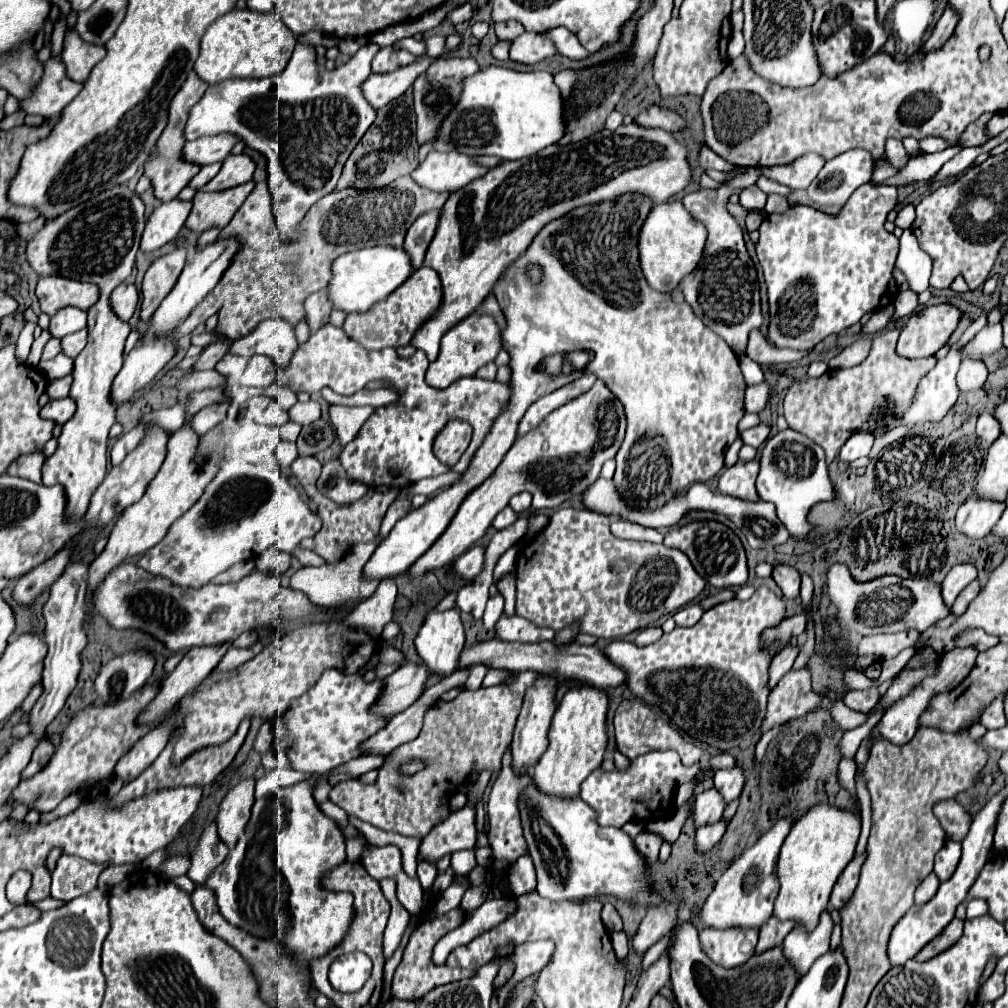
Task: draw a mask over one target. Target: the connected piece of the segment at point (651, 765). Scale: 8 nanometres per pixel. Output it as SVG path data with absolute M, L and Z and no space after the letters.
M654 750L654 752L648 752L648 754L642 754L638 758L634 758L630 762L628 768L624 770L602 770L602 768L596 768L584 782L582 782L582 792L580 792L580 798L598 814L596 822L598 826L612 826L612 828L622 828L626 822L648 822L648 820L654 820L654 818L668 818L672 812L674 812L674 792L680 784L684 782L690 782L696 778L700 766L684 766L680 762L680 756L674 752L674 750Z

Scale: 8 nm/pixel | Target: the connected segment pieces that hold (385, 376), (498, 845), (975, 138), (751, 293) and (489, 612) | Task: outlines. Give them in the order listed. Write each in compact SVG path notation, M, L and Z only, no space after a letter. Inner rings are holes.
M328 324L320 328L316 334L312 334L310 340L296 350L286 370L288 370L288 380L294 380L294 370L312 370L312 374L316 370L322 386L328 386L344 396L362 390L372 380L388 380L396 386L400 394L400 402L392 406L376 408L376 416L372 416L372 420L364 424L360 436L352 444L344 446L340 454L340 462L352 480L364 482L368 486L384 484L384 486L402 488L422 478L440 476L450 470L464 472L474 452L482 444L484 436L490 432L494 416L498 416L498 412L504 410L510 392L508 384L498 384L494 380L486 382L476 376L460 378L458 382L450 384L450 388L436 390L424 382L426 368L428 368L428 358L420 350L416 350L414 356L406 360L398 358L396 350L392 348L366 350L358 342L350 340L342 328L334 328L332 324ZM452 418L468 420L470 426L474 428L474 434L468 450L460 456L460 460L452 468L448 468L434 456L432 442L436 434L444 428L444 424Z
M510 748L506 750L504 758L502 758L502 770L496 778L496 782L492 784L492 792L490 792L490 800L488 800L488 840L490 840L490 848L494 852L494 858L504 858L508 862L516 862L516 858L528 854L528 846L524 842L522 836L522 828L520 828L520 818L518 818L518 794L520 790L524 790L530 782L530 776L518 778L514 768L512 768L512 754Z
M982 114L978 120L974 120L964 132L962 136L952 144L952 146L960 146L960 148L968 148L968 146L982 146L988 142L988 132L986 132L986 124L992 118L992 114Z
M724 188L696 190L684 196L682 204L696 220L708 228L708 244L704 248L702 262L698 264L696 272L688 274L680 282L684 300L712 332L724 338L736 354L742 354L746 350L748 334L752 330L760 330L764 316L760 310L760 286L756 280L756 268L746 252L742 228L726 210L728 192Z
M500 594L498 596L492 596L488 600L488 606L486 606L486 612L484 612L484 618L482 618L484 620L484 626L488 630L494 630L494 624L502 616L502 612L504 612L504 598Z

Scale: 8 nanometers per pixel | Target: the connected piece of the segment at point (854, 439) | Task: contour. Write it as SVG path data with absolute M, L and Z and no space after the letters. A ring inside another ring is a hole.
M854 432L846 440L846 444L842 446L840 460L848 464L848 462L852 462L852 460L856 460L860 456L868 456L872 444L874 444L874 436L870 432Z

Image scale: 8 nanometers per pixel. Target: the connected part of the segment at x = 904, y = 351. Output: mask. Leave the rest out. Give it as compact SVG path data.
M950 304L926 306L918 314L912 314L906 326L900 330L896 354L908 360L934 356L948 342L958 322L958 308Z

